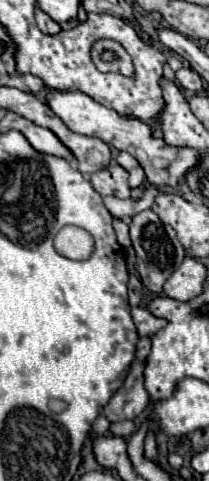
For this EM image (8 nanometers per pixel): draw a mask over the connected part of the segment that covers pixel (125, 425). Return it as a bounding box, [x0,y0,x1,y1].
[110,420,134,438]

